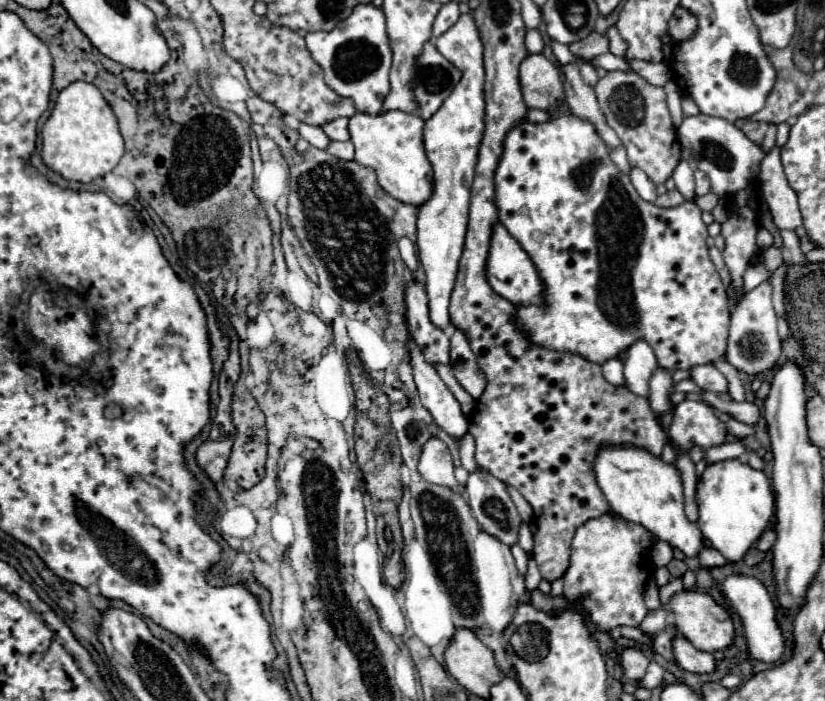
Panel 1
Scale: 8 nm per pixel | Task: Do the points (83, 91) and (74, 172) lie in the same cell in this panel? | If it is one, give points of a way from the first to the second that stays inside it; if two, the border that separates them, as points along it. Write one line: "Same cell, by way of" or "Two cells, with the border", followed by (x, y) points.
Same cell, by way of (66, 128)

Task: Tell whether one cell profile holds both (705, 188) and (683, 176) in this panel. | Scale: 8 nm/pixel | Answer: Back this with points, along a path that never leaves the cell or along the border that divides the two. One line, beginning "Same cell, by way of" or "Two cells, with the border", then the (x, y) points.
Two cells, with the border (695, 168), (694, 179), (696, 186), (696, 196)

